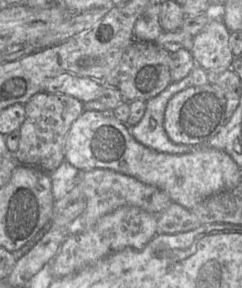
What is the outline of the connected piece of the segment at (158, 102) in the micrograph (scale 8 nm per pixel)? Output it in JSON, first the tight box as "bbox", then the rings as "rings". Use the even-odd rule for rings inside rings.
{"bbox":[130,75,204,154],"rings":[[[188,75],[178,82],[172,82],[160,94],[149,99],[140,122],[130,127],[133,138],[152,150],[169,154],[188,154],[199,150],[200,146],[204,146],[176,144],[170,140],[164,129],[165,110],[169,100],[178,92],[192,85],[192,78]]]}

